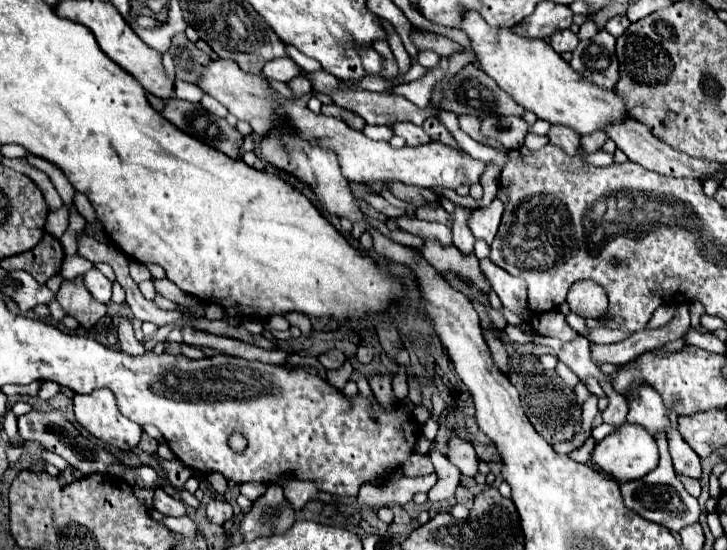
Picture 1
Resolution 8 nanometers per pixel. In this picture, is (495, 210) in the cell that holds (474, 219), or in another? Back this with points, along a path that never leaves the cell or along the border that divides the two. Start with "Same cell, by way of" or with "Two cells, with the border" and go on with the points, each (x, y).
Same cell, by way of (485, 218)

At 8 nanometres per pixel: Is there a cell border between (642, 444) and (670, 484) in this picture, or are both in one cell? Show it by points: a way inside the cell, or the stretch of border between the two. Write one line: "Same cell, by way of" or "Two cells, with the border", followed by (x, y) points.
Two cells, with the border (620, 483), (630, 482), (642, 478), (643, 476), (646, 476), (649, 472), (652, 472), (656, 468), (656, 465), (658, 464), (660, 458), (657, 441)

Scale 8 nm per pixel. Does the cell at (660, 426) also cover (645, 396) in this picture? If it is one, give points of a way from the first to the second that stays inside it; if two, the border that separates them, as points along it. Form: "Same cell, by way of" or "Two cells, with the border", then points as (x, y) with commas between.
Same cell, by way of (658, 412)

